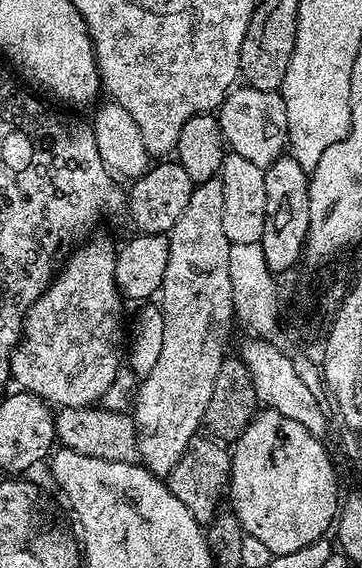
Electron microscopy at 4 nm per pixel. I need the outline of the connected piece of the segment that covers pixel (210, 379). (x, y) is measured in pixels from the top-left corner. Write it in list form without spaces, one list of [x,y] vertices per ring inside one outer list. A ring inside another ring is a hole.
[[[215,177],[197,184],[192,193],[192,197],[188,197],[188,206],[184,208],[184,213],[180,213],[180,221],[176,221],[176,225],[168,232],[170,240],[170,249],[168,251],[168,269],[164,269],[164,281],[160,292],[160,306],[162,308],[162,334],[158,347],[158,356],[155,357],[154,363],[149,364],[146,380],[139,382],[136,387],[136,394],[132,404],[132,416],[135,425],[138,428],[138,454],[140,463],[146,467],[152,474],[165,477],[169,475],[172,469],[176,469],[176,461],[180,461],[180,457],[184,457],[184,449],[188,449],[188,445],[199,434],[200,428],[203,426],[205,410],[208,408],[208,399],[212,394],[212,387],[215,384],[216,373],[220,370],[221,361],[224,358],[226,350],[226,338],[230,335],[230,322],[235,322],[234,298],[232,297],[232,281],[228,273],[228,257],[230,256],[230,242],[228,237],[224,237],[224,185],[221,178]]]

